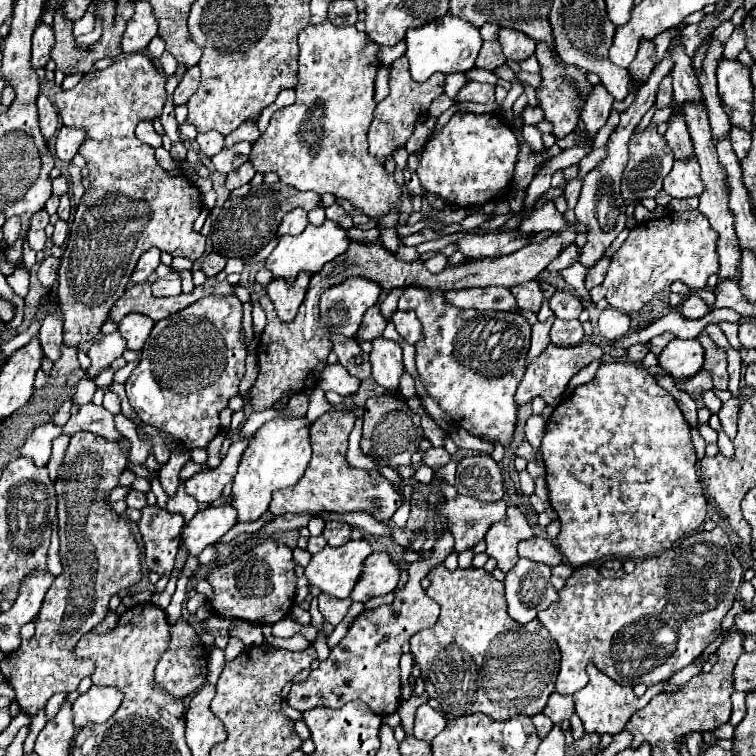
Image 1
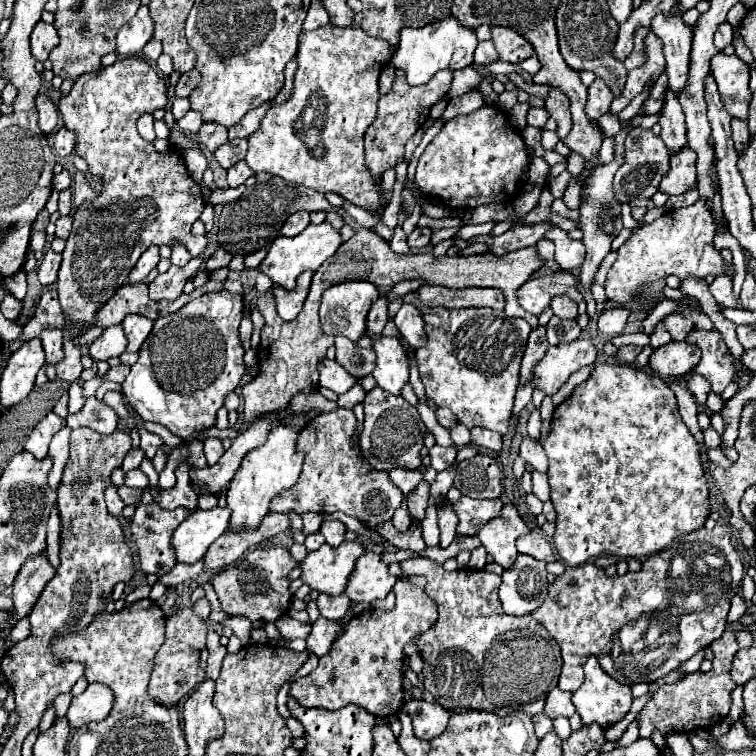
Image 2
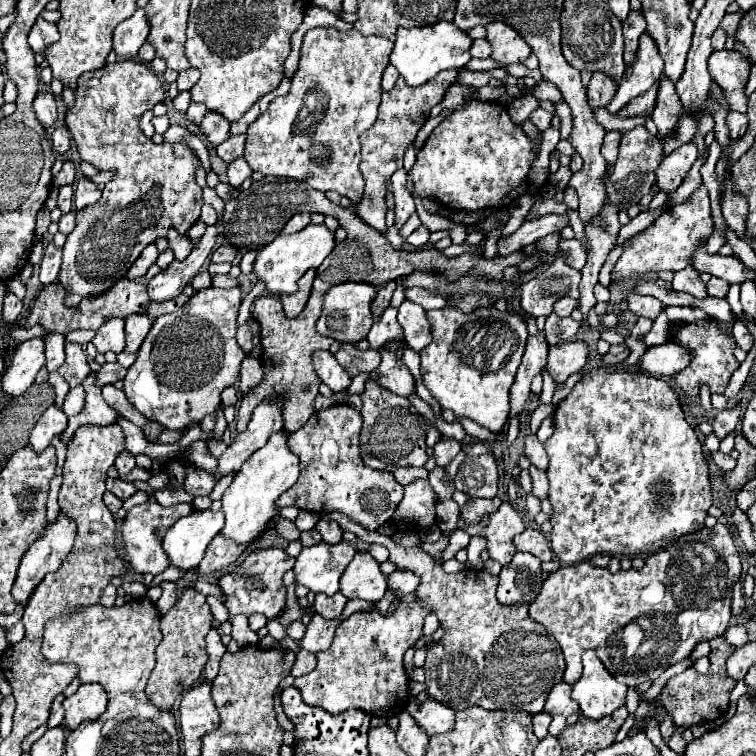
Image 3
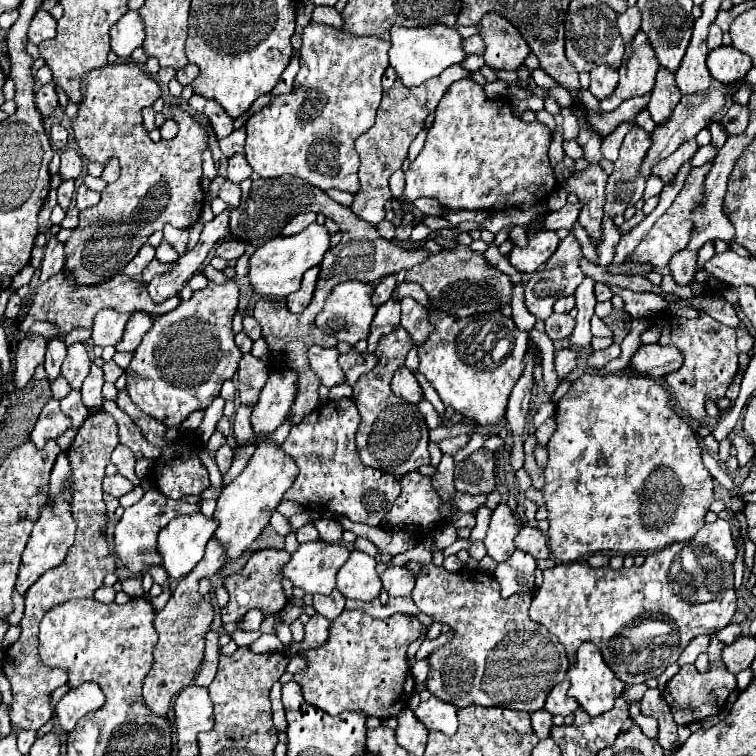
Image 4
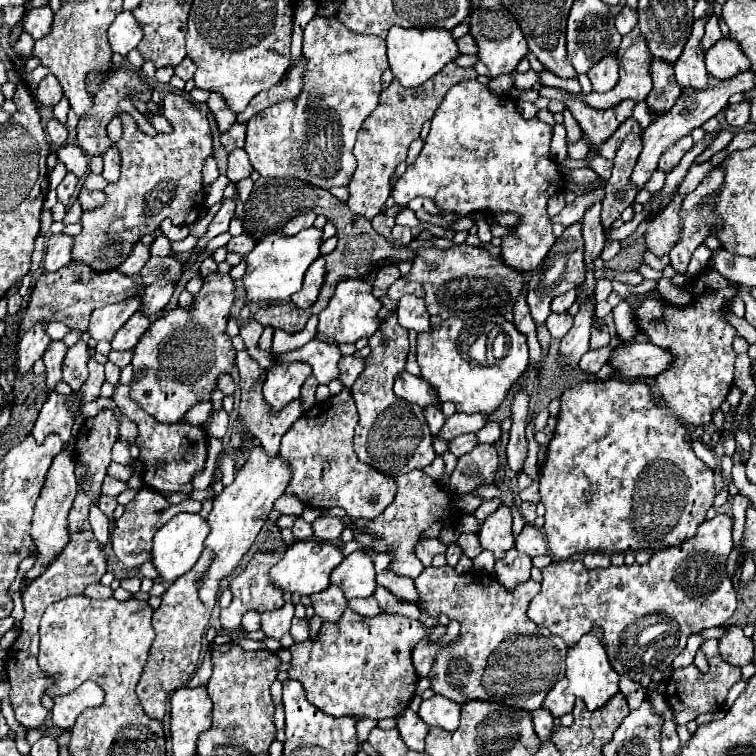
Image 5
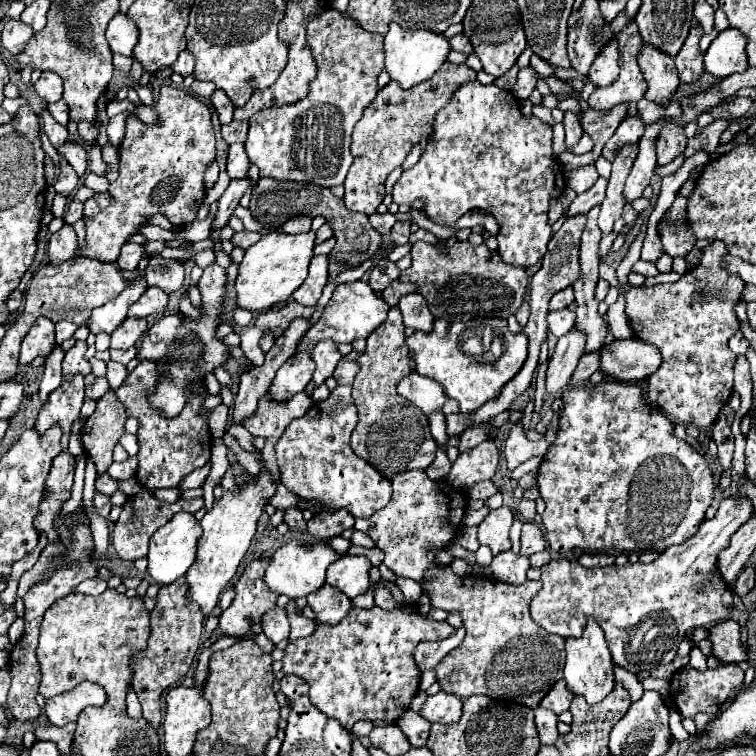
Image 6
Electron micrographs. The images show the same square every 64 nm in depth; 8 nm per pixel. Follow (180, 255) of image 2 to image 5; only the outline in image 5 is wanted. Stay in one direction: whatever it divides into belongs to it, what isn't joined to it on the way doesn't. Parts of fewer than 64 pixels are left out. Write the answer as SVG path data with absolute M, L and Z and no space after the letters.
M162 220L160 228L168 240L182 240L188 236L188 226L174 226L170 220Z

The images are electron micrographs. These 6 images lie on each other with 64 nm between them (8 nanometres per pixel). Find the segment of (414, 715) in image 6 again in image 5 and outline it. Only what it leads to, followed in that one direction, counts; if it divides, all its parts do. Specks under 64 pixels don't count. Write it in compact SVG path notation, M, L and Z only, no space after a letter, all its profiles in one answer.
M410 708L404 710L398 718L398 732L410 750L424 750L424 738L428 736L428 724Z

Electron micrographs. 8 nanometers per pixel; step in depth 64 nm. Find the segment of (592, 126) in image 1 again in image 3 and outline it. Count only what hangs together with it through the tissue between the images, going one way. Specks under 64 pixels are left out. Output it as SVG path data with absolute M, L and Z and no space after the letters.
M592 72L592 80L588 84L588 100L590 106L606 106L616 92L616 80L604 72Z

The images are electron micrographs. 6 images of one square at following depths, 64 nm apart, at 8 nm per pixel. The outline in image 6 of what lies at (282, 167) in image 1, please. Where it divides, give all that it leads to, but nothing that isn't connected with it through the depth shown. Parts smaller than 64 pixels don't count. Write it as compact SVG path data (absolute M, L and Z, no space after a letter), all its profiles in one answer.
M332 8L324 16L310 20L308 42L318 64L318 76L312 80L308 96L284 108L260 110L248 120L250 128L244 146L250 162L260 168L260 176L326 188L344 182L352 164L352 128L378 92L376 76L384 68L382 38L382 34L364 30L354 18Z

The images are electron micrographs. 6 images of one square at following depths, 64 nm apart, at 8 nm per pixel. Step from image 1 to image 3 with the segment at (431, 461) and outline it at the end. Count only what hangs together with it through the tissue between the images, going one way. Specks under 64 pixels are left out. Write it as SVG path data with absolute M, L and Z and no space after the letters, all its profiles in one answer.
M442 438L436 446L434 446L434 454L436 454L436 464L438 466L448 466L452 462L452 458L458 454L458 450L462 450L462 442L454 440L454 438Z

